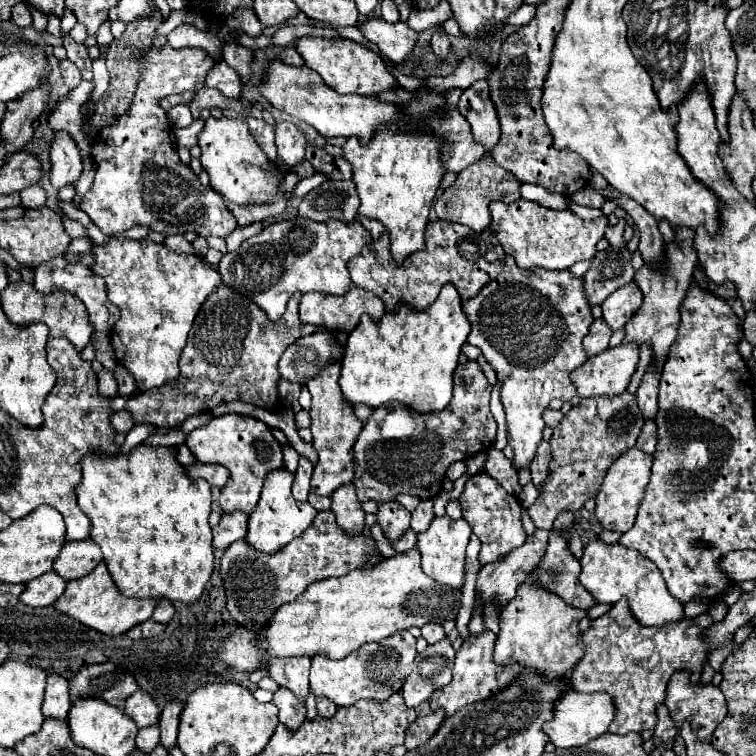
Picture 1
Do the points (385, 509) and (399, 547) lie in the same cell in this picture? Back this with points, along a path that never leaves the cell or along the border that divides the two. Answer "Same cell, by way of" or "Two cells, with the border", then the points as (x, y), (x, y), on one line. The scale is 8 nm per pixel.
Two cells, with the border (390, 542), (397, 541), (397, 538), (400, 538), (402, 535), (404, 535), (404, 533), (410, 528)

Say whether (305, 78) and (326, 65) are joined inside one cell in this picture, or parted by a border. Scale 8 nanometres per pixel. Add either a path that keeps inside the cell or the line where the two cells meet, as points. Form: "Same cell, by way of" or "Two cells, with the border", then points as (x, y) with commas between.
Two cells, with the border (303, 65), (316, 71), (320, 75), (321, 80), (324, 80), (324, 83), (329, 85), (329, 88), (335, 89), (338, 93), (369, 96)

